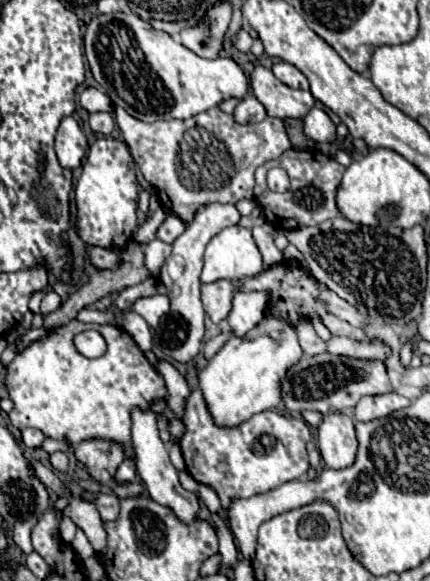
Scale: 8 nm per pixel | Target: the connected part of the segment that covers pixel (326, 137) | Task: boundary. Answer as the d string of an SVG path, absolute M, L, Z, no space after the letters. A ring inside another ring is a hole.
M312 108L304 118L304 134L314 142L330 142L336 136L336 126L320 108Z

